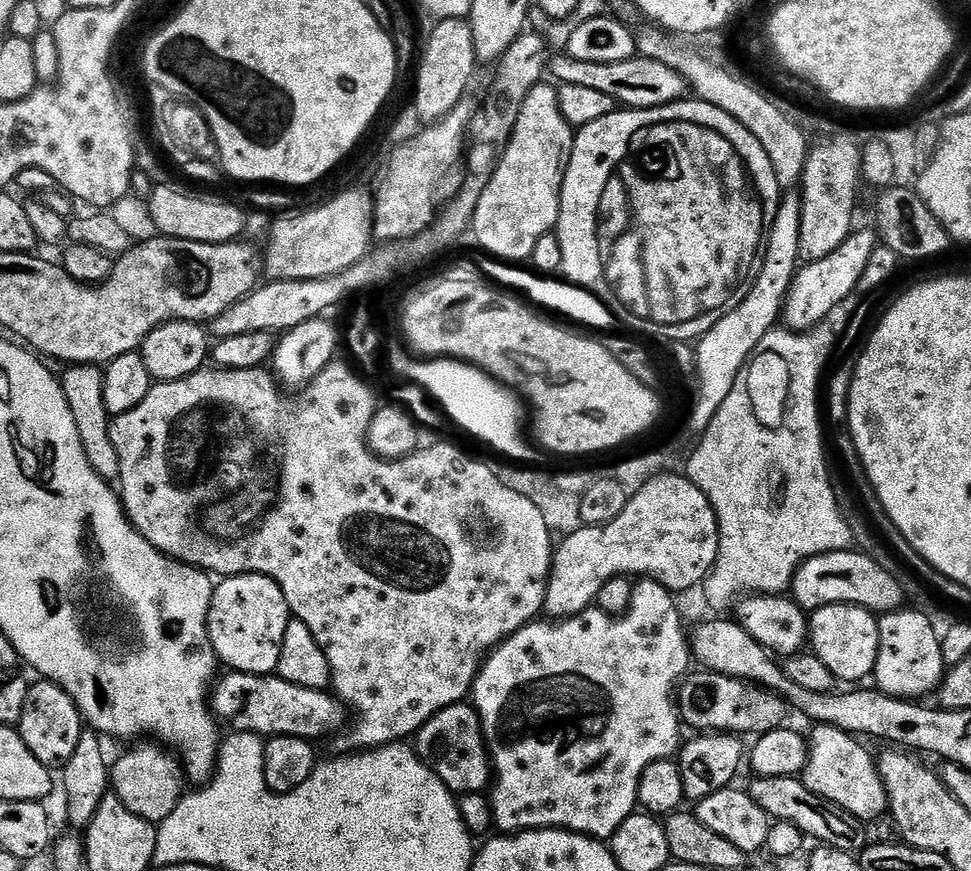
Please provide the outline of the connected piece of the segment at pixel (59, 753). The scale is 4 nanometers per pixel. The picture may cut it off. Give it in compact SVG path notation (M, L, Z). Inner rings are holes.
M41 679L36 683L29 687L26 694L24 709L18 721L18 731L22 742L26 742L30 754L34 754L38 762L42 762L49 770L60 770L78 746L78 738L82 731L80 708L66 690L51 680Z

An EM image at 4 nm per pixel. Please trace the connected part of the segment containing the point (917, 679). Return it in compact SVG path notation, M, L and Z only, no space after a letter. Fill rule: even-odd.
M908 606L901 607L895 612L885 612L879 617L880 622L880 649L878 650L878 662L874 673L875 687L887 694L887 696L899 696L901 698L922 698L926 692L932 693L939 687L944 678L946 665L944 663L944 645L941 637L936 636L936 628L932 620L924 612L911 612Z

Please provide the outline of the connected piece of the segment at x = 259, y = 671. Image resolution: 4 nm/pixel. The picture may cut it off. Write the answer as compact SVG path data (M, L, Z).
M225 576L212 589L208 637L221 665L229 664L231 671L246 675L270 676L278 666L289 619L290 609L280 585L269 576Z

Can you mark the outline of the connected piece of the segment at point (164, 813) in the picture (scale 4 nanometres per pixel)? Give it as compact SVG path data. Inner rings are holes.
M140 744L132 748L120 761L110 768L110 788L115 796L138 818L149 820L159 826L178 806L186 794L186 768L175 755L167 752L167 747L159 748L156 744Z

